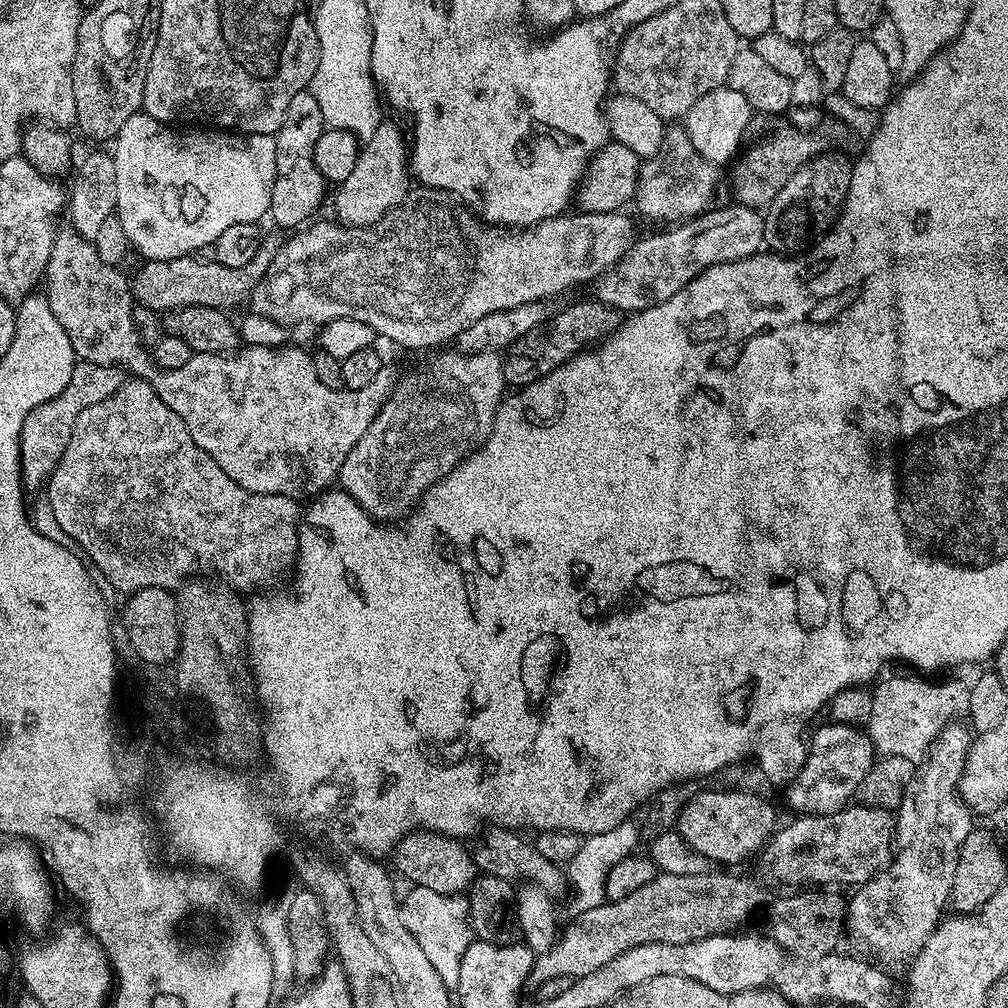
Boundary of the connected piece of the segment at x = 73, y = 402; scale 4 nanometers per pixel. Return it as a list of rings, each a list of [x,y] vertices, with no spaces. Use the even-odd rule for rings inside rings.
[[[77,362],[74,374],[70,374],[70,382],[66,382],[66,390],[50,402],[42,402],[42,406],[34,406],[30,414],[26,414],[26,422],[22,422],[20,435],[20,479],[25,489],[43,489],[58,466],[66,446],[70,442],[70,434],[78,422],[78,414],[89,406],[102,402],[102,398],[110,398],[114,390],[124,385],[126,376],[121,369],[102,366],[101,364],[85,364]]]

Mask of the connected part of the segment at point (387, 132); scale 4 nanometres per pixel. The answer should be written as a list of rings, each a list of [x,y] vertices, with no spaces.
[[[381,122],[369,140],[363,141],[358,162],[346,182],[335,189],[335,219],[352,228],[366,228],[404,201],[410,188],[410,144],[406,132],[396,124]]]

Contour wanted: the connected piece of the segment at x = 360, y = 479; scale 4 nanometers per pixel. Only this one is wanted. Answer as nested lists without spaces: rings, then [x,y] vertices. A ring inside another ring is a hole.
[[[451,351],[438,357],[428,372],[412,372],[397,383],[382,411],[370,422],[366,434],[358,438],[354,450],[350,450],[346,462],[342,462],[339,487],[377,522],[403,521],[430,486],[454,471],[492,433],[492,420],[506,395],[503,359],[495,351],[471,354]]]

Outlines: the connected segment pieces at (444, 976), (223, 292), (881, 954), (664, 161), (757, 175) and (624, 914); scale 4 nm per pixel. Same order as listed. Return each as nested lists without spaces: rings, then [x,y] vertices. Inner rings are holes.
[[[422,886],[411,887],[410,892],[401,899],[400,913],[402,914],[402,924],[406,926],[410,934],[414,935],[415,941],[425,951],[426,958],[434,970],[438,972],[439,978],[445,987],[454,990],[458,984],[458,976],[461,974],[461,958],[473,942],[472,925],[468,920],[467,899],[458,896],[442,895],[428,890]]]
[[[265,239],[258,254],[254,254],[254,258],[250,258],[250,262],[246,262],[246,266],[241,268],[222,266],[212,258],[196,260],[200,258],[195,255],[179,256],[169,260],[144,260],[136,272],[136,277],[133,275],[130,280],[132,299],[137,305],[149,307],[159,314],[186,306],[210,306],[232,310],[235,304],[244,304],[249,299],[256,284],[266,274],[277,247],[277,241]]]
[[[964,722],[948,724],[933,741],[922,767],[916,777],[906,786],[896,817],[896,838],[894,855],[887,868],[871,880],[859,885],[847,901],[848,914],[846,928],[868,952],[873,952],[880,960],[906,960],[912,962],[926,946],[934,930],[945,915],[944,907],[949,907],[952,887],[958,870],[958,858],[966,838],[974,831],[974,813],[967,801],[960,796],[960,779],[966,766],[968,751],[972,748],[973,733]]]
[[[669,127],[664,134],[664,147],[660,155],[645,159],[639,169],[634,203],[637,210],[648,219],[661,220],[661,225],[672,226],[691,220],[693,216],[700,216],[713,207],[716,183],[720,180],[716,173],[719,172],[717,165],[700,156],[683,127]]]
[[[842,94],[829,95],[826,108],[830,114],[825,115],[820,125],[811,130],[795,128],[786,118],[772,118],[767,121],[768,137],[757,144],[748,144],[735,161],[732,188],[736,191],[735,199],[739,203],[745,204],[747,208],[763,209],[771,205],[778,190],[782,190],[782,186],[790,182],[794,173],[814,157],[837,150],[856,154],[867,148],[876,134],[878,123],[877,113],[873,109],[854,106],[854,102],[850,102],[850,98]]]
[[[719,870],[708,874],[694,874],[679,877],[677,874],[660,872],[646,886],[634,890],[634,894],[626,894],[626,898],[608,900],[607,902],[577,915],[568,929],[559,933],[554,947],[539,953],[533,959],[532,971],[528,973],[528,984],[539,986],[550,982],[550,978],[567,976],[575,978],[590,974],[590,970],[598,970],[598,966],[606,966],[610,958],[622,954],[636,946],[656,942],[667,944],[685,944],[711,936],[727,936],[741,931],[740,928],[764,904],[764,895],[768,888],[760,880],[752,876],[735,876],[735,871]]]

